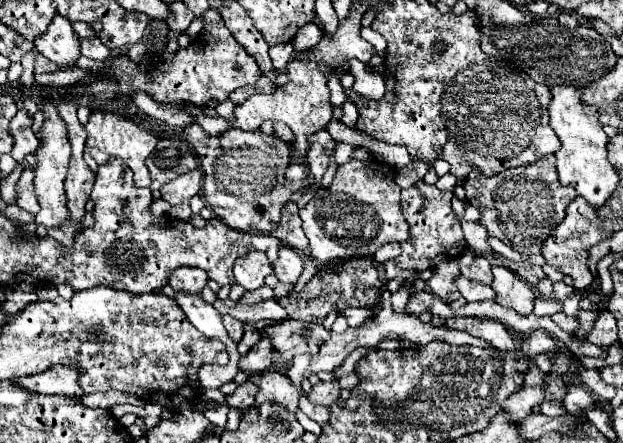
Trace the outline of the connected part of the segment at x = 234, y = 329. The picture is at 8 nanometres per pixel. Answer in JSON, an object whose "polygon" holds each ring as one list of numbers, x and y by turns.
{"polygon":[[224,316,224,326,226,326,226,332,228,336,234,340,234,342,240,342,242,338,242,332,244,332,244,324,232,316]]}

